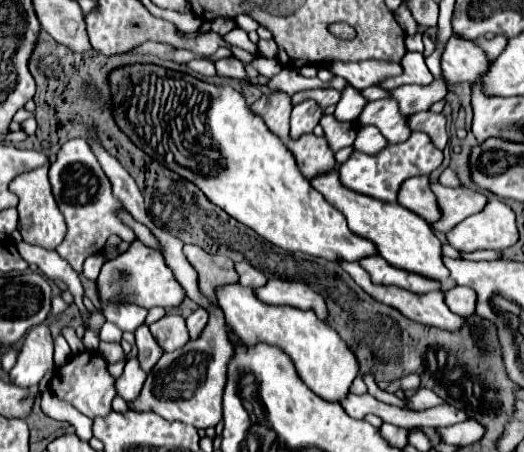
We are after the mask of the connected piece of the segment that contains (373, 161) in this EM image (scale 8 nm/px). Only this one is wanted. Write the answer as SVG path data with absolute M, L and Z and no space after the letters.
M414 132L410 136L410 140L402 142L402 144L394 144L394 146L386 146L380 154L376 156L368 156L362 152L354 152L340 168L340 182L364 196L382 200L382 202L396 202L396 194L400 184L410 178L410 176L420 176L420 174L430 174L432 170L436 170L442 164L442 150L438 150L430 136L424 132Z

